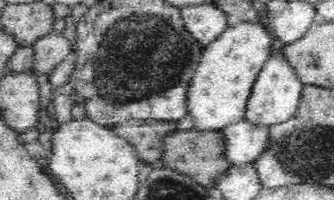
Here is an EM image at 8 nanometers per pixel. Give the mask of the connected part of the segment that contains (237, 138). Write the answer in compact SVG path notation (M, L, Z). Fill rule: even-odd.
M247 118L223 131L227 135L227 157L234 166L257 163L273 144L271 125L254 123Z

